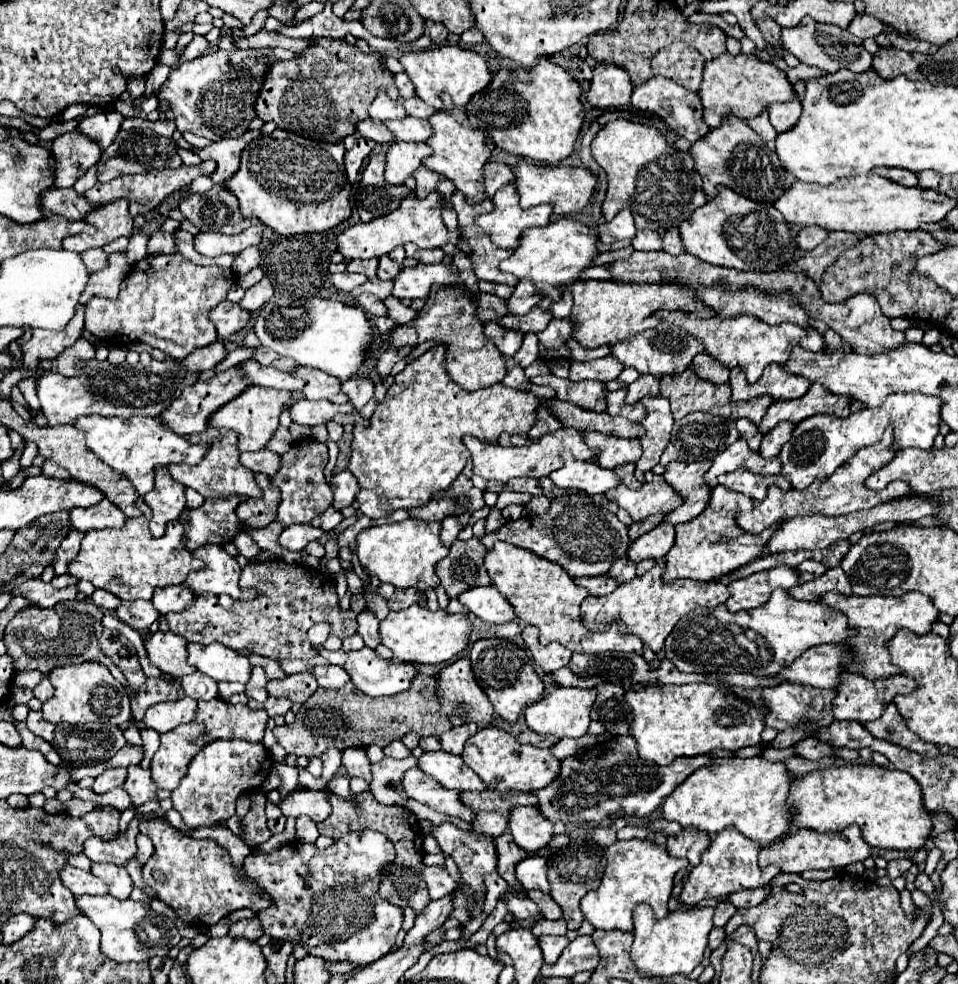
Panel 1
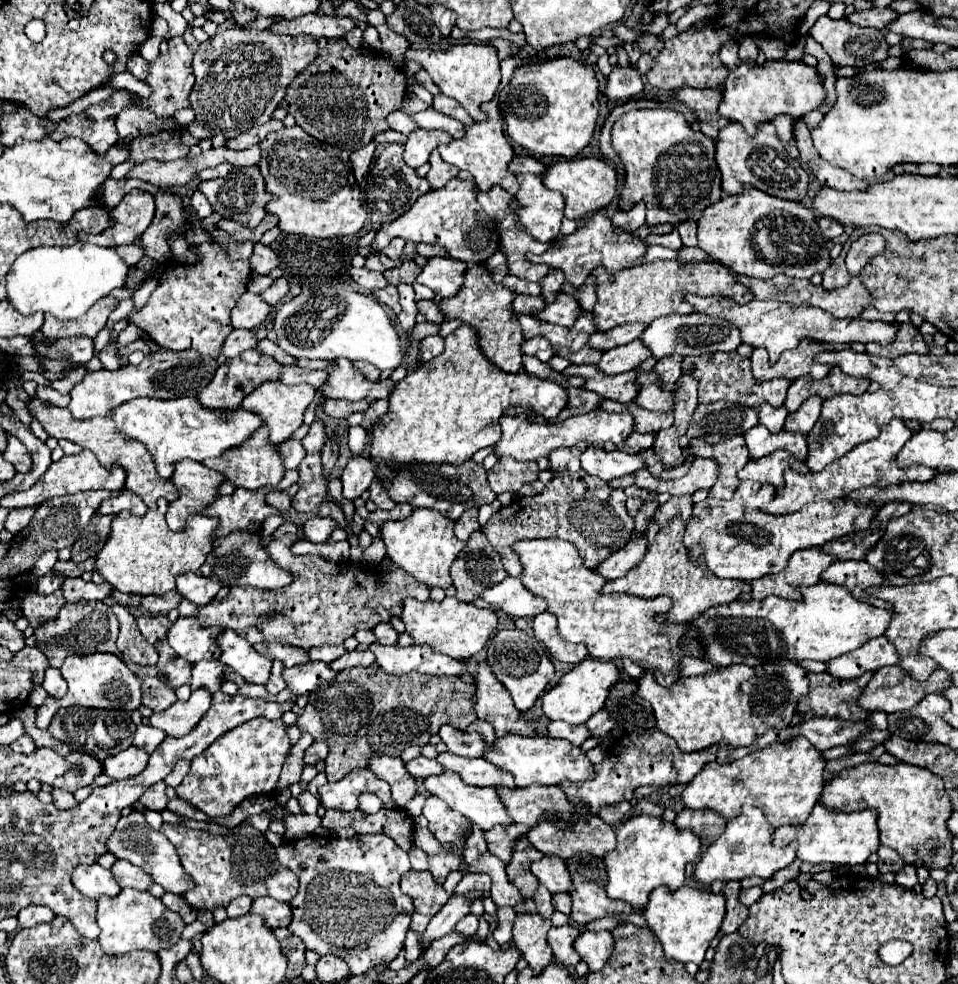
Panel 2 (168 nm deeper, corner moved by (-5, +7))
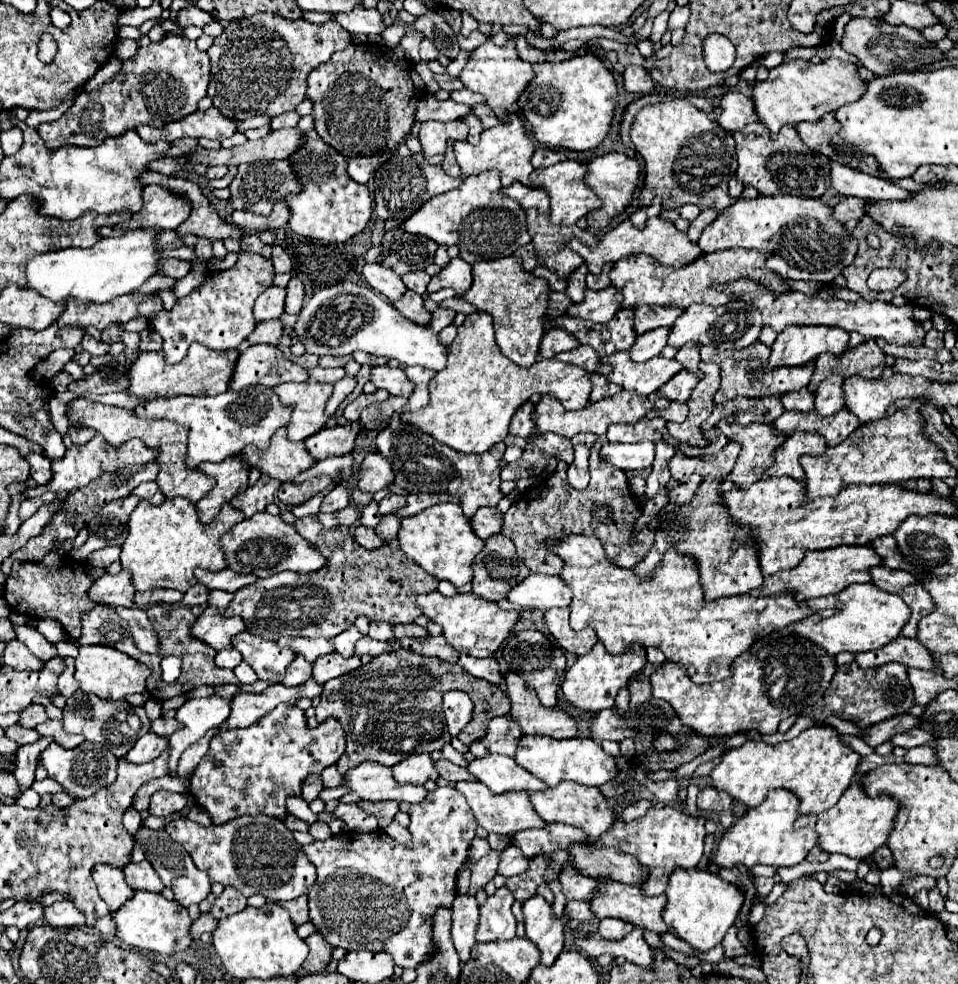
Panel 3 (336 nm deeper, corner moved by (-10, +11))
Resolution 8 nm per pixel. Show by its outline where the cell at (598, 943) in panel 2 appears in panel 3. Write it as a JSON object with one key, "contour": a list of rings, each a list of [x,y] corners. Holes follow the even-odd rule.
{"contour":[[[604,918],[600,920],[600,936],[606,938],[606,940],[620,940],[624,938],[626,934],[630,934],[634,930],[634,926],[630,922],[622,922],[622,920],[616,920],[616,918]]]}

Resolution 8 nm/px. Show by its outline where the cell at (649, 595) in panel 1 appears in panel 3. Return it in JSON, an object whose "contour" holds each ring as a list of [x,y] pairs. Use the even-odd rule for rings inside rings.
{"contour":[[[704,478],[698,492],[688,504],[674,506],[668,514],[658,516],[654,546],[646,554],[646,558],[634,566],[634,572],[640,578],[648,578],[662,560],[662,554],[668,548],[674,548],[682,554],[692,554],[698,560],[700,582],[704,586],[706,600],[732,594],[746,594],[762,586],[764,576],[760,574],[760,566],[756,566],[756,558],[748,556],[756,554],[756,550],[752,550],[752,542],[748,546],[738,546],[736,550],[732,550],[732,542],[736,540],[736,526],[732,526],[732,518],[728,518],[728,510],[724,510],[724,502],[720,502],[722,482],[724,478]]]}

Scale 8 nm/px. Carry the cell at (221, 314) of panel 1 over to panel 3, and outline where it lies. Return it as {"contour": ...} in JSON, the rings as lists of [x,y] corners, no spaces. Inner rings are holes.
{"contour":[[[270,286],[268,290],[264,290],[256,298],[256,304],[254,304],[254,318],[256,318],[256,322],[280,318],[282,312],[284,312],[284,298],[286,298],[286,288]]]}

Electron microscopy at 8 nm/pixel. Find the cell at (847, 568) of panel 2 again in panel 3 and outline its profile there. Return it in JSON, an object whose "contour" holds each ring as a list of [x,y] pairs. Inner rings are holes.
{"contour":[[[886,566],[872,568],[872,578],[878,588],[892,592],[892,594],[898,594],[910,604],[912,618],[904,626],[902,636],[916,638],[918,620],[924,618],[924,614],[928,614],[928,610],[932,610],[932,596],[928,594],[928,590],[924,590],[924,586],[920,586],[920,580],[916,576],[912,576],[910,572],[890,570]]]}

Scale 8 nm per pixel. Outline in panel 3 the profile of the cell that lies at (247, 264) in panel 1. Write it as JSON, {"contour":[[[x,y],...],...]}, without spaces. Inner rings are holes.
{"contour":[[[274,246],[274,250],[272,250],[272,264],[274,264],[276,274],[284,274],[284,272],[292,270],[292,260],[290,260],[288,252],[282,246]]]}

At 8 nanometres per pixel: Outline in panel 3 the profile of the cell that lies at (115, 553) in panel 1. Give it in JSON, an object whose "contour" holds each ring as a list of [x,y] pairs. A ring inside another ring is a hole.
{"contour":[[[172,498],[160,506],[142,500],[132,512],[130,534],[122,544],[122,568],[132,572],[134,586],[140,592],[152,588],[174,588],[184,592],[196,584],[196,568],[206,568],[212,572],[226,568],[220,538],[240,520],[244,520],[244,512],[236,510],[230,502],[222,506],[212,524],[204,526],[198,520],[194,502],[188,502],[186,498]]]}

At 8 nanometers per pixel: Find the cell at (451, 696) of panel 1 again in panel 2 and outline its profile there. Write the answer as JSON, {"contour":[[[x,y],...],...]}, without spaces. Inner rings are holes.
{"contour":[[[479,662],[473,678],[477,686],[473,694],[473,706],[477,718],[487,720],[495,728],[497,736],[505,736],[505,734],[535,736],[531,724],[521,718],[521,712],[513,706],[509,692],[493,676],[491,668],[485,662]]]}

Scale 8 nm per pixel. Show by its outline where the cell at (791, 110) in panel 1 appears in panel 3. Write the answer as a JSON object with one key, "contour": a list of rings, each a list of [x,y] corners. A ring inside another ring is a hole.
{"contour":[[[832,162],[830,176],[832,176],[832,186],[844,196],[858,196],[858,198],[868,198],[868,200],[908,200],[912,198],[912,192],[902,190],[900,186],[888,180],[856,172],[836,162]]]}

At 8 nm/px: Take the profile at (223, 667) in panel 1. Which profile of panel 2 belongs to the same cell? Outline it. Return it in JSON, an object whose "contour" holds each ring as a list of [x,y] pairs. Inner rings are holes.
{"contour":[[[225,630],[215,638],[219,644],[221,656],[219,660],[233,668],[233,672],[241,674],[245,680],[253,684],[265,684],[271,674],[271,660],[261,656],[249,642],[239,638],[233,630]]]}

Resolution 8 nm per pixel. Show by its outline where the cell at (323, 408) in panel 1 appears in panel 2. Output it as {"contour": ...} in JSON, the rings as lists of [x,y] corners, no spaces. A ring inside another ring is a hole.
{"contour":[[[325,400],[323,402],[323,412],[331,418],[349,418],[353,412],[365,412],[369,408],[369,404],[365,400],[357,400],[357,402],[351,402],[351,400]]]}

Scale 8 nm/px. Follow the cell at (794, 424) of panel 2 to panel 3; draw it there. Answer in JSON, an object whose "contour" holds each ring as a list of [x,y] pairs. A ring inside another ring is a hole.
{"contour":[[[830,374],[816,390],[816,404],[814,410],[820,416],[828,416],[838,412],[844,406],[844,392],[842,392],[842,382],[844,378],[840,378],[838,374]]]}

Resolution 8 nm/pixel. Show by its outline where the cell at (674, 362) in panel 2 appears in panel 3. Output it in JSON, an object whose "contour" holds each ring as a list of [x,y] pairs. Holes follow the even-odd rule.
{"contour":[[[696,342],[684,344],[684,346],[678,350],[676,360],[678,360],[686,370],[690,370],[690,372],[696,374],[699,379],[702,379],[703,374],[698,367],[700,364],[700,348],[698,348],[698,346],[700,346],[700,344],[696,344]]]}

